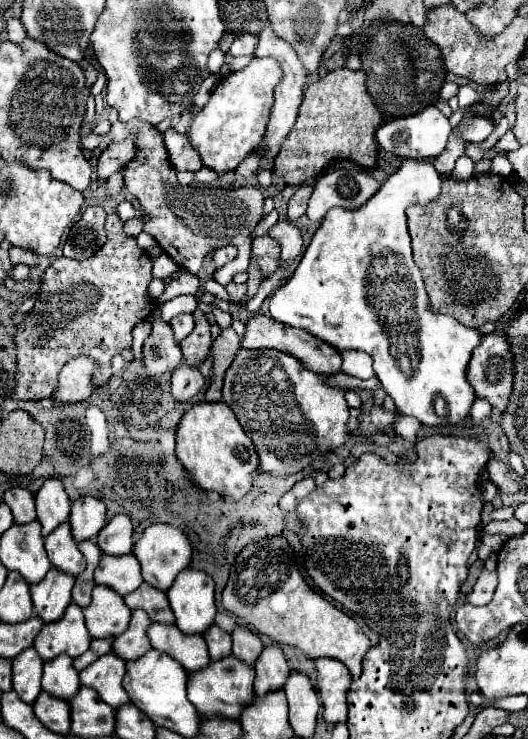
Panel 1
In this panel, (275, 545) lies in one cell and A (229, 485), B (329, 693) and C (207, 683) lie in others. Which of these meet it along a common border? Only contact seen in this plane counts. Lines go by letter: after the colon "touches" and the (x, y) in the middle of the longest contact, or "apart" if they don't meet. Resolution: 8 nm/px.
A: apart
B: touches (340, 662)
C: apart

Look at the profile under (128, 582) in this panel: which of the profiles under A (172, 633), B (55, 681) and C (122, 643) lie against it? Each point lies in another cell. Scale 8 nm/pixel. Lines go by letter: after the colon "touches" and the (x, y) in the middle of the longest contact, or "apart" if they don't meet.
A: apart
B: apart
C: apart

